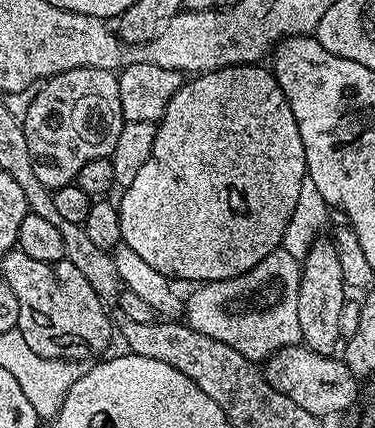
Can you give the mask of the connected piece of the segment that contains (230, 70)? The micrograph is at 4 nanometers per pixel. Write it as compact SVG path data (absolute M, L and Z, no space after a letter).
M259 64L226 66L220 70L209 70L205 74L188 77L180 90L169 100L164 115L158 120L153 152L149 160L141 164L133 184L129 184L122 191L123 199L118 199L122 245L133 248L133 252L137 252L141 260L146 260L152 268L157 268L157 272L165 276L188 284L224 282L248 274L254 266L261 264L261 260L265 260L265 256L269 256L269 252L280 249L286 226L296 207L297 196L300 195L302 178L307 175L307 165L305 148L301 144L301 132L297 132L293 108L289 108L289 100L285 100L285 92L281 92L274 73L270 69L262 70L263 68Z

